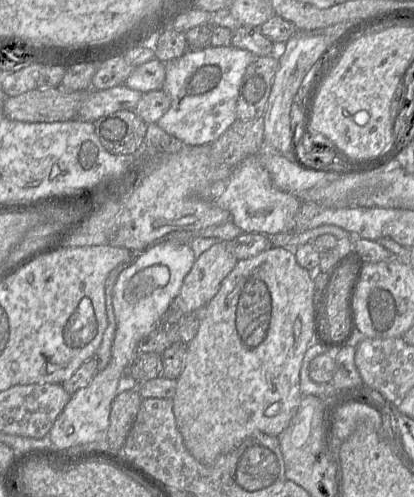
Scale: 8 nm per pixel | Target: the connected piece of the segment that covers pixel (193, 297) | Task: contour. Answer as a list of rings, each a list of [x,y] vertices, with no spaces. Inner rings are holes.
[[[218,241],[204,251],[194,262],[190,272],[185,276],[180,292],[175,299],[175,306],[186,315],[199,310],[210,302],[219,290],[222,280],[233,270],[238,260],[227,250],[223,241]]]

